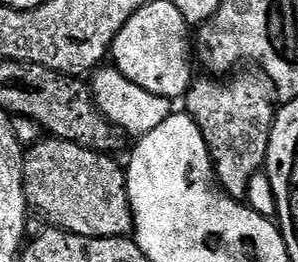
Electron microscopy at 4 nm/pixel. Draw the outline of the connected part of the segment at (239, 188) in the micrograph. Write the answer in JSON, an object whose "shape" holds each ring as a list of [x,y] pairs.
{"shape":[[[258,74],[234,75],[196,78],[187,90],[185,111],[205,137],[219,186],[234,199],[243,201],[249,193],[249,181],[264,170],[277,103],[266,78]]]}

